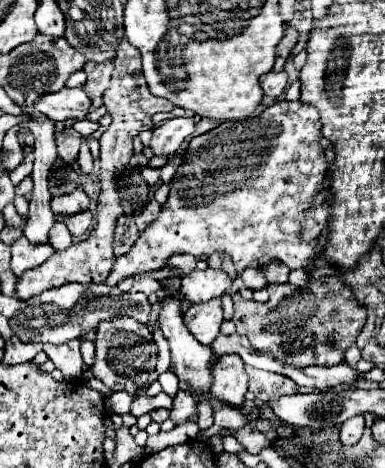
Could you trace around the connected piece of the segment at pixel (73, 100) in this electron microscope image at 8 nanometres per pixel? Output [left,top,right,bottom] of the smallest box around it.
[35,87,91,121]

